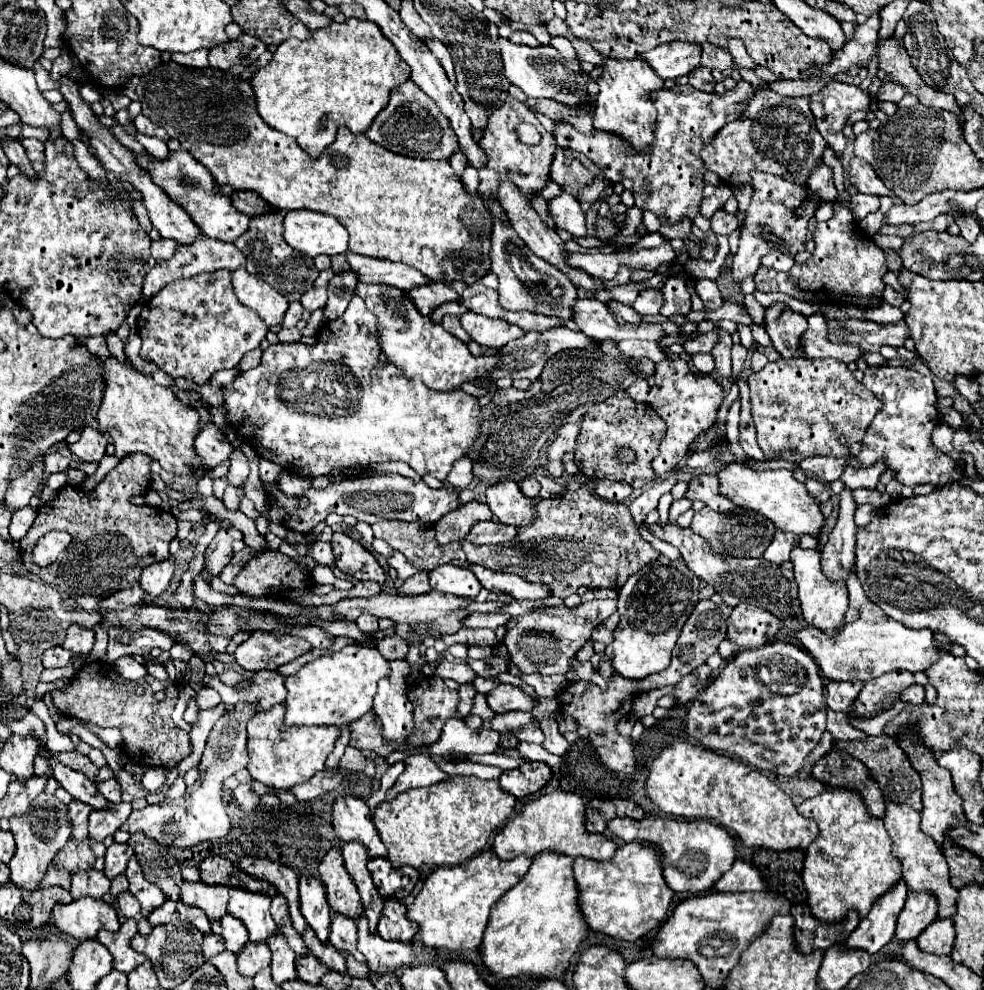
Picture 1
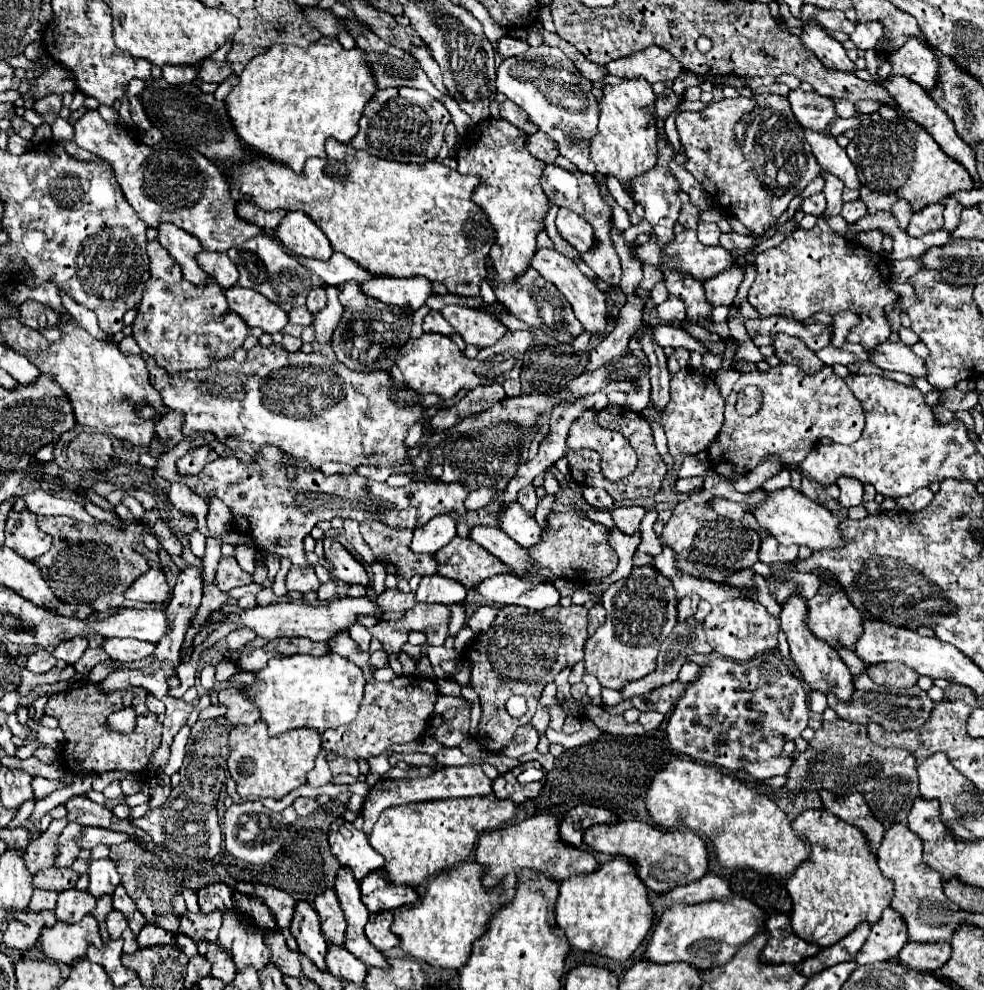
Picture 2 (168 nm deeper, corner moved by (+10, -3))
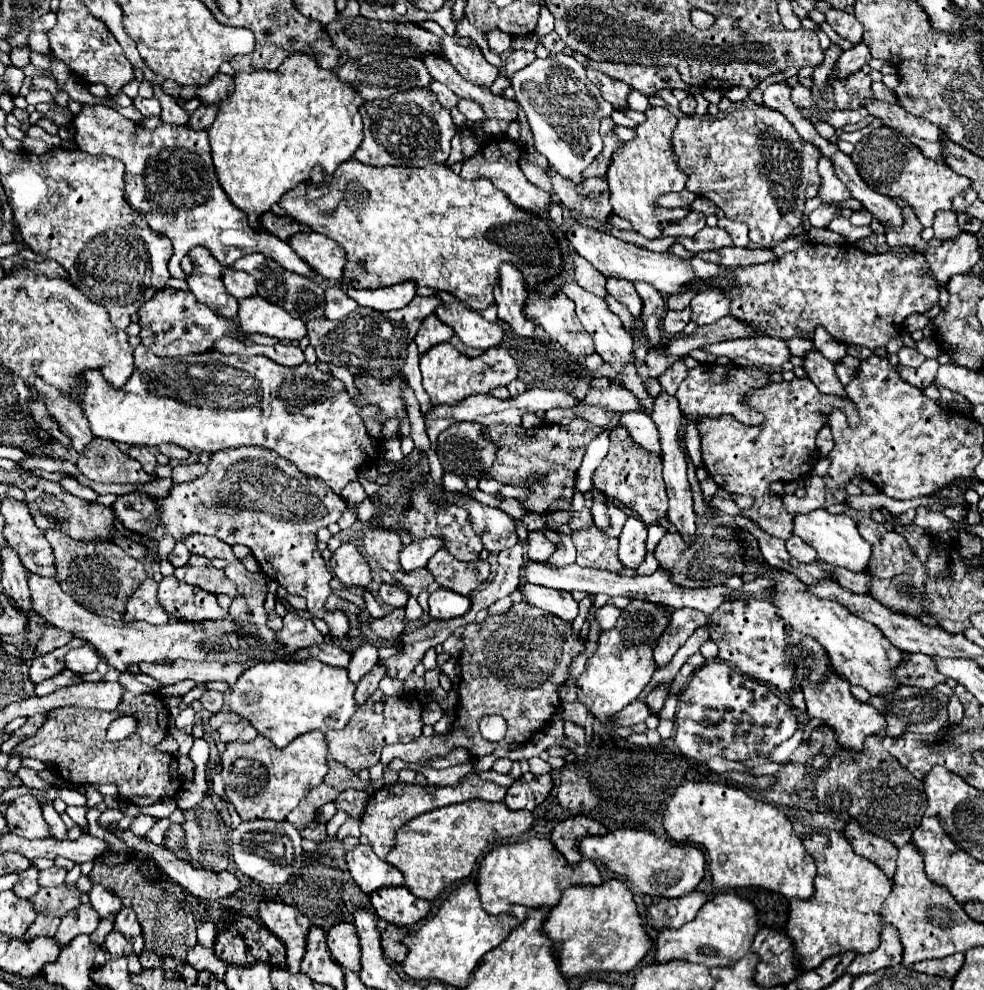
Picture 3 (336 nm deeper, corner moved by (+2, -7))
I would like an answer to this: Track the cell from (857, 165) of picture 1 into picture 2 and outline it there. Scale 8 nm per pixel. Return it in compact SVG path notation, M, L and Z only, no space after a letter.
M861 186L859 188L859 198L867 204L867 208L869 208L869 212L873 214L873 212L877 212L877 210L891 210L891 206L895 204L895 196L885 196L885 194L877 194L877 192L873 192L873 190L869 190L869 188L865 188L865 186Z

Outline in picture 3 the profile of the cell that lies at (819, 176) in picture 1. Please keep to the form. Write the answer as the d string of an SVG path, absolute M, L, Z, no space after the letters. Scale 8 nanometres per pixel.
M821 204L817 210L813 210L809 214L809 222L811 222L811 226L827 228L829 222L833 220L833 214L835 212L841 212L841 208L835 208L835 206L829 206L829 204Z

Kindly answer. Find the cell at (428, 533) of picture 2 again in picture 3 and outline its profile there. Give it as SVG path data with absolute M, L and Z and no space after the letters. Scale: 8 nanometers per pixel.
M431 536L431 538L425 538L421 542L413 542L409 546L403 548L403 552L399 554L399 564L405 572L411 572L415 568L423 568L427 566L429 558L439 550L443 548L443 540Z

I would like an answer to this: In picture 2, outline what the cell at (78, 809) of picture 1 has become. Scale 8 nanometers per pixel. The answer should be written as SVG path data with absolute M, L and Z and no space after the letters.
M59 818L59 820L51 820L49 828L37 838L33 840L27 850L25 850L25 864L29 868L31 874L35 874L41 868L49 868L55 864L55 856L57 856L57 838L59 832L69 824L67 818Z

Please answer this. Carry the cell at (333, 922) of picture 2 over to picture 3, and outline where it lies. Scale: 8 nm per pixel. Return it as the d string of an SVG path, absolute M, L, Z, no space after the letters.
M341 922L337 926L333 926L327 932L327 948L331 952L331 958L345 970L351 972L359 972L361 964L361 952L359 952L359 940L357 940L357 932L353 924Z

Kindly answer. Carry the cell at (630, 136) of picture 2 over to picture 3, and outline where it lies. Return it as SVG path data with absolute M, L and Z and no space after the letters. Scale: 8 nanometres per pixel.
M649 108L647 120L635 130L637 136L631 142L623 142L615 150L611 168L607 172L607 182L611 190L611 206L619 218L631 222L633 230L641 236L655 240L661 238L661 222L655 218L657 198L667 192L681 192L687 182L687 174L677 166L673 156L671 132L675 130L677 116L667 108Z

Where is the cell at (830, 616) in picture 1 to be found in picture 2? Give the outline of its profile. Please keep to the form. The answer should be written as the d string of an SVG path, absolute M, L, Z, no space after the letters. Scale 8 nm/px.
M791 596L787 604L783 604L781 610L781 628L787 634L787 642L791 648L791 658L797 664L803 680L813 688L821 692L835 692L839 700L851 698L851 672L847 664L839 658L837 650L831 648L825 640L819 640L809 628L807 628L807 600L799 600L799 596Z

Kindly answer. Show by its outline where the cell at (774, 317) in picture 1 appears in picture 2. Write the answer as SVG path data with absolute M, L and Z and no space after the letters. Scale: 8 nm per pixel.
M777 334L773 348L775 348L775 356L783 364L795 364L805 372L817 372L823 366L823 362L815 356L815 352L811 352L801 340L791 338L787 334Z

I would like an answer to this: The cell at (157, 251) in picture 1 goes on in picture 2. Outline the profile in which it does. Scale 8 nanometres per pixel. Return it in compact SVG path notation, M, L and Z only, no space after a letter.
M157 240L147 244L149 254L149 280L143 290L143 300L137 308L133 322L133 338L143 352L147 352L157 366L167 374L179 374L193 368L209 368L213 362L227 360L239 350L249 334L249 326L231 312L223 290L209 276L203 284L183 280L179 264L171 260L167 248Z

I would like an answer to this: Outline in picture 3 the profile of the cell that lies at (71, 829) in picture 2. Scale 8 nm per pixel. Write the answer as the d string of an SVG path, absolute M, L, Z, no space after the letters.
M51 866L43 872L39 872L39 886L61 886L65 876L67 876L67 872L63 868Z

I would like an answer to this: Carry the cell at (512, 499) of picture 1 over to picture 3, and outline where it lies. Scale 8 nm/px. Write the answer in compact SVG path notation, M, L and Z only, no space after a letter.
M529 532L529 540L527 540L527 548L529 548L529 560L533 562L547 562L549 556L555 552L555 546L543 536L543 532Z

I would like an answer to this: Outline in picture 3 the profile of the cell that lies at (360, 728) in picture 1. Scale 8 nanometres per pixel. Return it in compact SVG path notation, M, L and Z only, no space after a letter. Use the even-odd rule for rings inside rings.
M377 690L355 712L355 716L351 716L351 720L347 722L345 728L331 730L331 732L325 734L325 740L327 740L327 746L329 746L329 756L337 762L343 762L351 770L371 768L379 762L379 754L381 754L383 746L397 744L397 742L411 742L411 740L421 736L421 728L423 728L421 710L423 710L421 702L399 700L397 696L385 696L381 690ZM375 702L383 702L385 708L383 708L381 714L377 714L373 710Z

